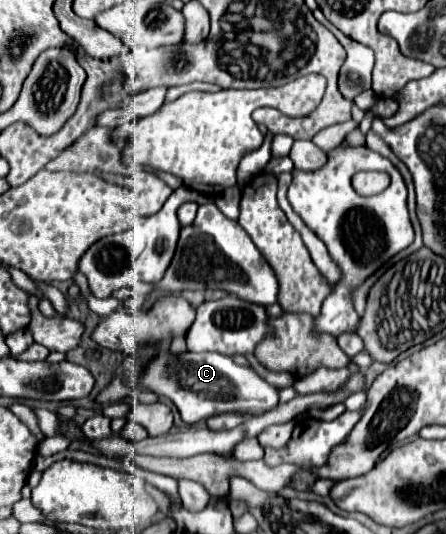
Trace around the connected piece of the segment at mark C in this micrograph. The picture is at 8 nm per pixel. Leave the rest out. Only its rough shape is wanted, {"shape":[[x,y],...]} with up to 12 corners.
{"shape":[[161,351],[143,385],[187,425],[279,405],[279,389],[221,353]]}

